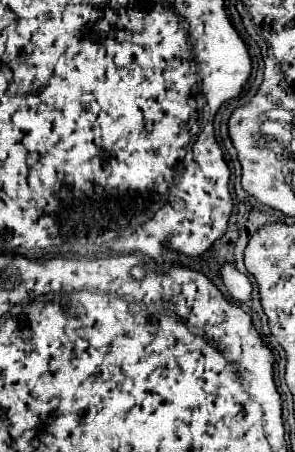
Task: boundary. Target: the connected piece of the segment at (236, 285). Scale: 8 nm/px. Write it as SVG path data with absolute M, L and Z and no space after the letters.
M224 265L222 267L222 279L224 279L224 285L226 285L228 293L236 301L240 301L240 303L250 301L252 285L250 285L250 281L248 281L248 277L244 273L240 273L238 269L234 269L232 265Z

